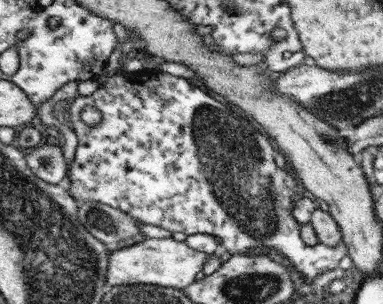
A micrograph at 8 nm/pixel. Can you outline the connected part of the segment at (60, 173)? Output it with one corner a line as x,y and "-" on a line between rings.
51,140
26,157
26,162
37,178
51,184
66,184
69,172
67,160
57,140

